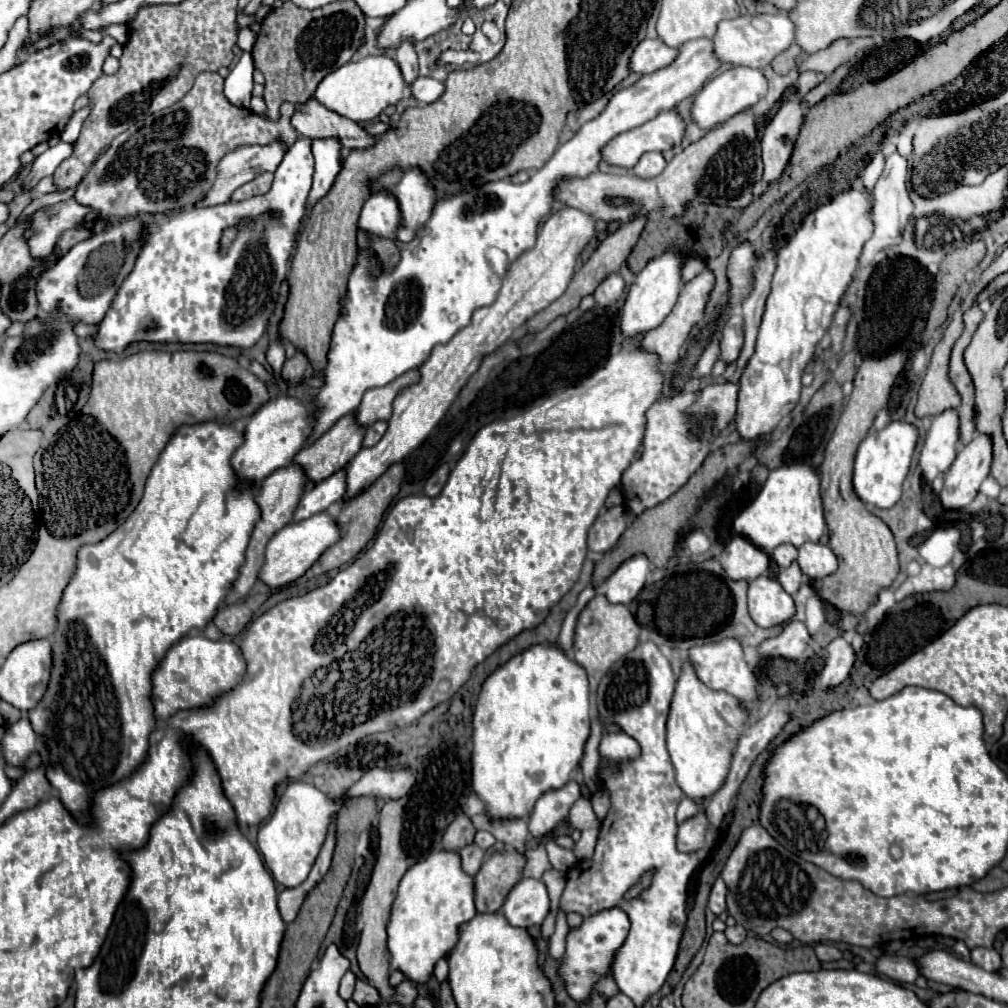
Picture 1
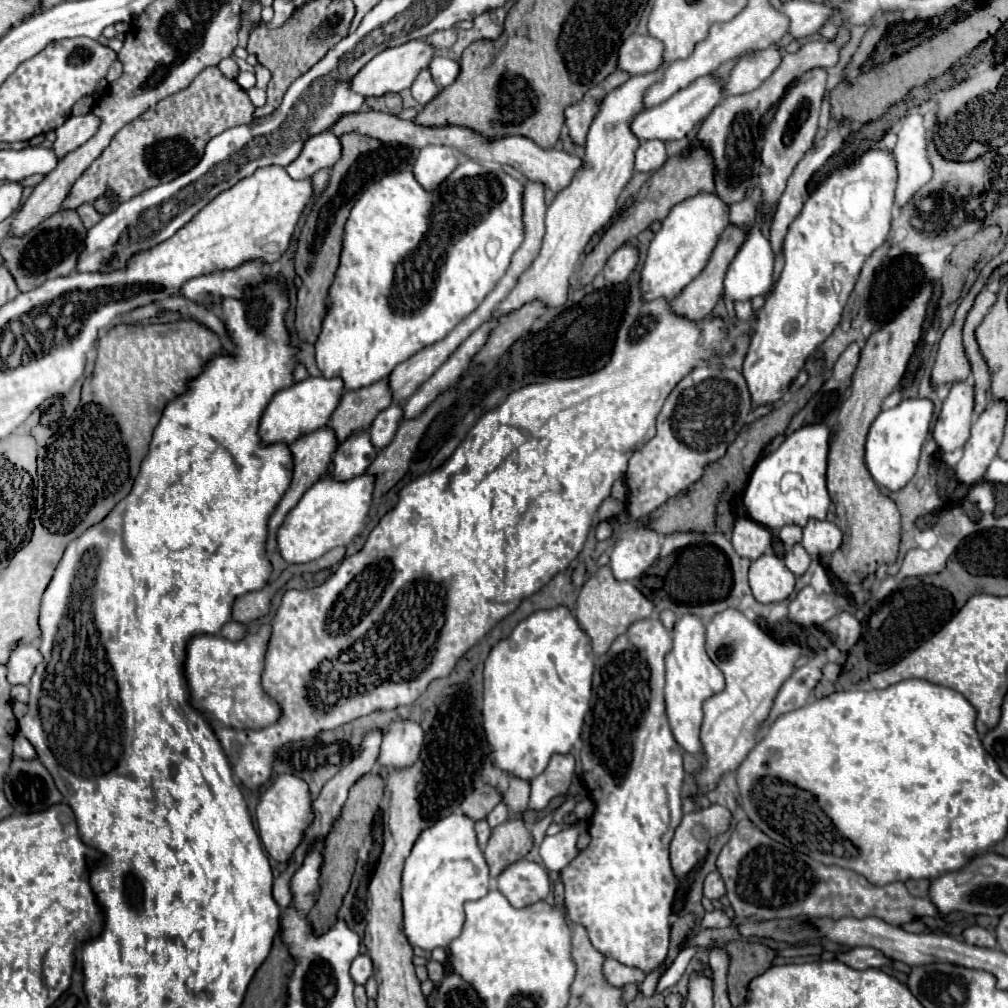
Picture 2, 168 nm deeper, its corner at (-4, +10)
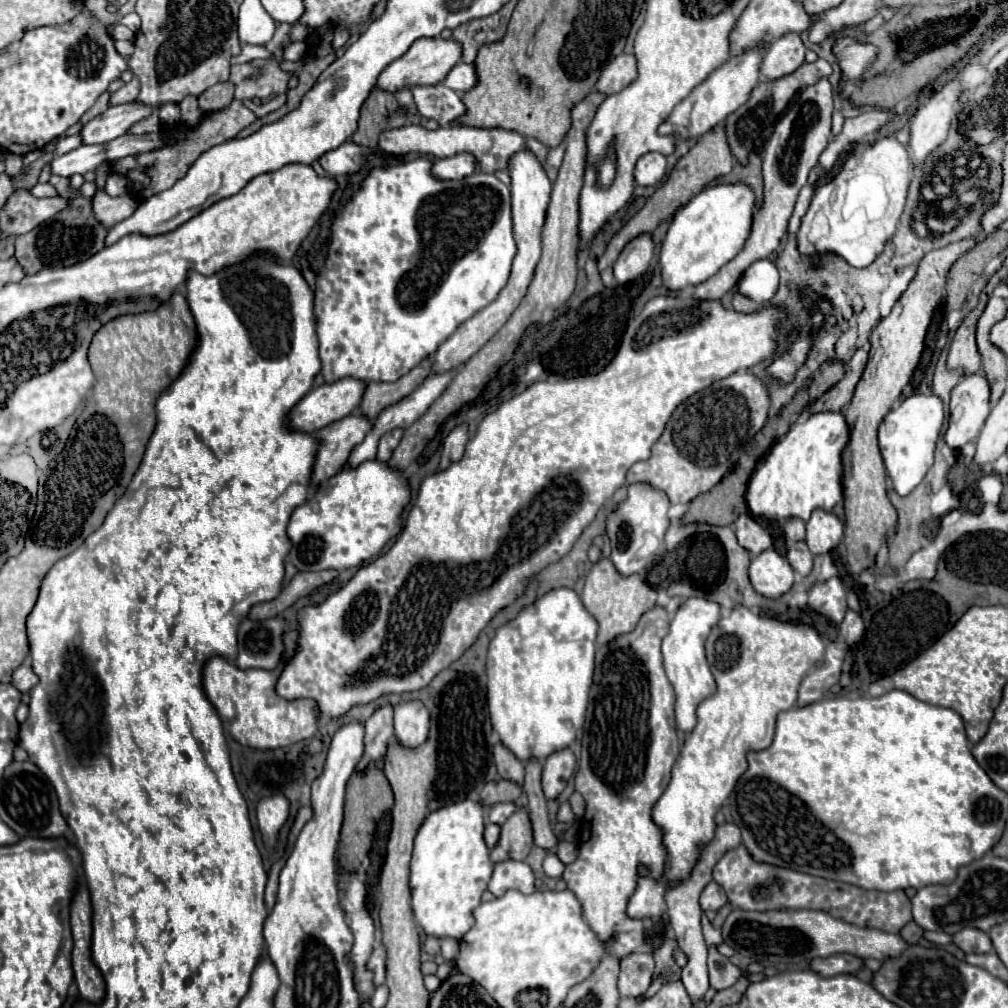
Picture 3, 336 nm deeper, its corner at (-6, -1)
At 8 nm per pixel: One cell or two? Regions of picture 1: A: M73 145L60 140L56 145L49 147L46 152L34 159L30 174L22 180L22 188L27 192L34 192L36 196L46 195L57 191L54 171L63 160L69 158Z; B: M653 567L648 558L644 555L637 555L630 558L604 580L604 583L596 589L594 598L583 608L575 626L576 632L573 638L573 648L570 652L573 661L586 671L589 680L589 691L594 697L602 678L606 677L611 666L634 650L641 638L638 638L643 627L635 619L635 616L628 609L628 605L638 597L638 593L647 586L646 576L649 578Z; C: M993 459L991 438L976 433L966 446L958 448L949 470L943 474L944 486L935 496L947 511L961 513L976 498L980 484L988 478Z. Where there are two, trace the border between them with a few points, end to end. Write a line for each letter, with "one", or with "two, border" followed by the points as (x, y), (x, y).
A: two, border (52, 176), (44, 176), (35, 185), (34, 191)
B: two, border (597, 593), (602, 594), (612, 603), (625, 604), (627, 606)
C: one

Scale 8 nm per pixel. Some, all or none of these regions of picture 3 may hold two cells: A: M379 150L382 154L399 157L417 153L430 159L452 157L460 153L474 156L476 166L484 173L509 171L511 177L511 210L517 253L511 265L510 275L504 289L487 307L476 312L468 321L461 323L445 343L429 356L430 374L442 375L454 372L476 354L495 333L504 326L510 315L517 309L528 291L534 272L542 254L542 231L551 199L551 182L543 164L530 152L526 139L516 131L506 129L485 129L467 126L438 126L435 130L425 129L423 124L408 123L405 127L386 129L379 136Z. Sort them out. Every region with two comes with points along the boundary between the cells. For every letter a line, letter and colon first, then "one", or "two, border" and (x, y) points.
A: two, border (529, 152), (527, 150), (517, 151), (508, 160), (507, 170)

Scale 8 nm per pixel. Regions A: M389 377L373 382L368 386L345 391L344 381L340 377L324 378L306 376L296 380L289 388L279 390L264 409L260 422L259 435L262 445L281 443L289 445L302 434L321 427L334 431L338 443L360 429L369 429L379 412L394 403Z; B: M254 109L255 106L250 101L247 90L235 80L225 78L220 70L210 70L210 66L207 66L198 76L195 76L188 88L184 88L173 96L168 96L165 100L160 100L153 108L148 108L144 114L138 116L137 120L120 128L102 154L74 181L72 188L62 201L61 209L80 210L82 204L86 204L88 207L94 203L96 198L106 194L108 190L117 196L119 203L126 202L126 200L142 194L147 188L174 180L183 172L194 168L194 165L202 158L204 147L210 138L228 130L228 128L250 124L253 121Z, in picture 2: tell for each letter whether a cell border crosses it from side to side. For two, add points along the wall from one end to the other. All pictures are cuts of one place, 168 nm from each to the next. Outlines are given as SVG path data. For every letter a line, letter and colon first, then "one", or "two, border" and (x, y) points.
A: two, border (344, 390), (339, 403), (327, 421), (327, 426)
B: one

